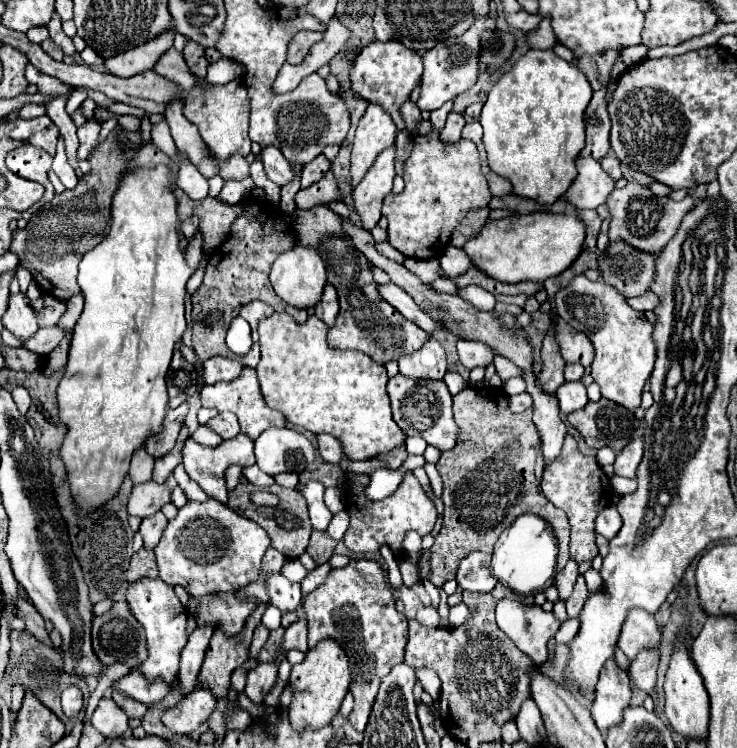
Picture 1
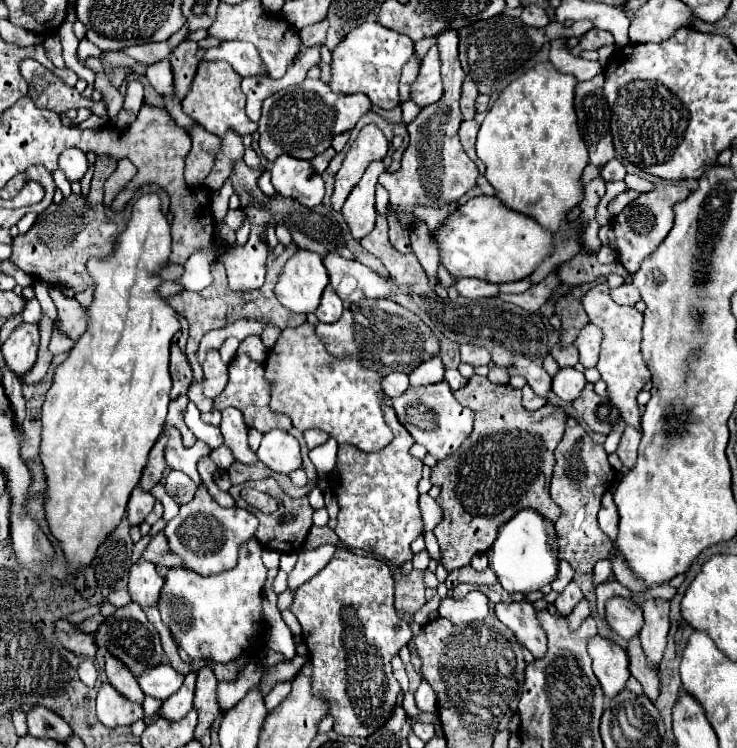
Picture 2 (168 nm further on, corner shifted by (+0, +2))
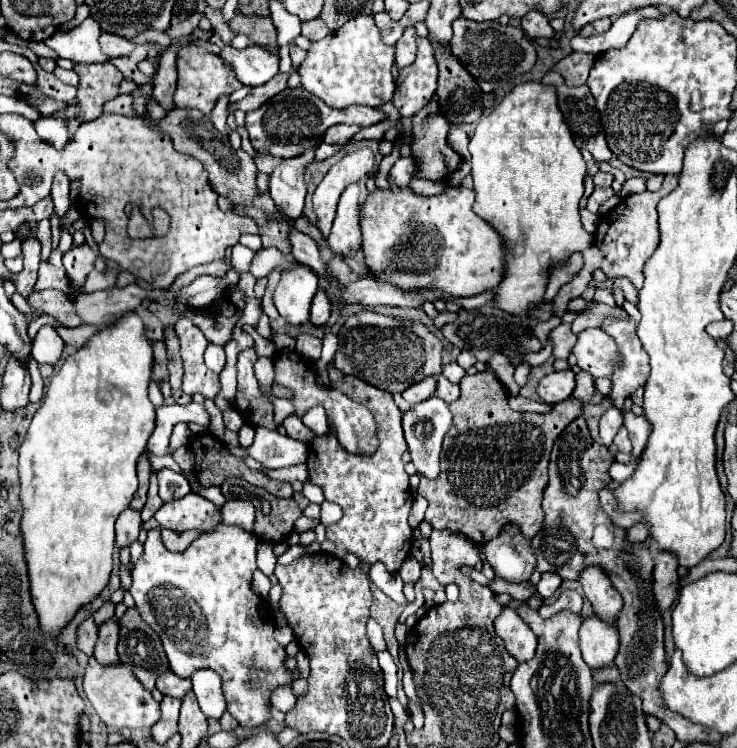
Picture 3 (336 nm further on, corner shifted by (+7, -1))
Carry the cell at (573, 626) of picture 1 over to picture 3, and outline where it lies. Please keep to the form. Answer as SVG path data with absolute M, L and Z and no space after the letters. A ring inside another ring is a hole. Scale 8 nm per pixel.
M633 525L627 533L629 533L629 535L627 535L627 541L629 541L631 545L637 545L637 543L641 543L641 541L645 541L645 539L649 537L645 525Z

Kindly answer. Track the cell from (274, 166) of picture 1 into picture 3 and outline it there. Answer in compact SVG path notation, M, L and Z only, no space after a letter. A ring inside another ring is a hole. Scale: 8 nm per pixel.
M315 147L308 149L301 157L281 159L277 169L271 173L269 179L269 195L273 197L277 209L287 217L301 217L307 183L305 183L305 169L315 157Z

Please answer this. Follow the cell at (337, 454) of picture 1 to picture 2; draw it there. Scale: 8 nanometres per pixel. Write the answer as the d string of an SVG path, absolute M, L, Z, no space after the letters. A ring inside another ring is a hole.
M306 430L304 440L306 440L308 448L316 448L316 446L320 446L320 444L324 444L328 440L328 434L320 432L320 430Z

